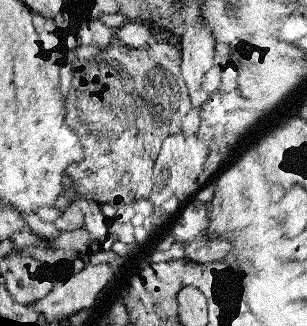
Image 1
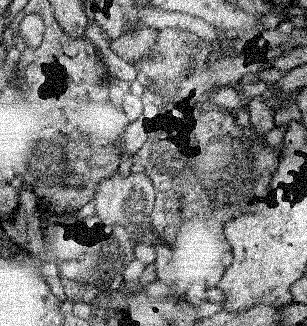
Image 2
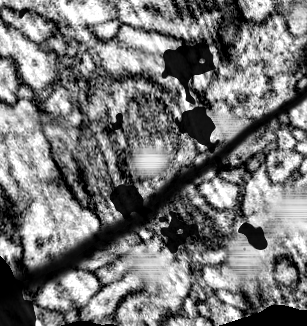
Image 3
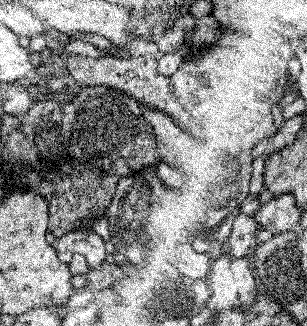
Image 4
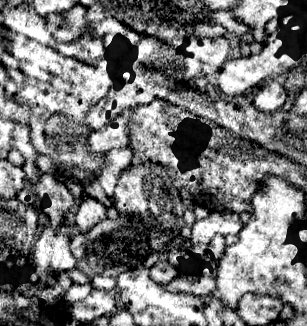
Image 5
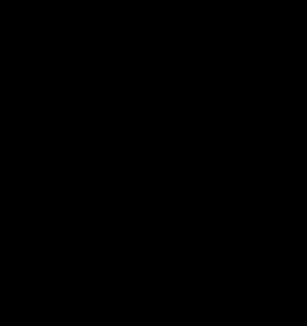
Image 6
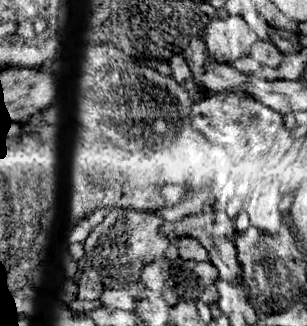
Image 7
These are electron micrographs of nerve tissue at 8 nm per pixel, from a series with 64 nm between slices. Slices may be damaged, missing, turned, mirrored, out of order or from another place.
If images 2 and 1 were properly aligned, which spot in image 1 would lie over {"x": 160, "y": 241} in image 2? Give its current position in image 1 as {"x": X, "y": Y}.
{"x": 129, "y": 205}

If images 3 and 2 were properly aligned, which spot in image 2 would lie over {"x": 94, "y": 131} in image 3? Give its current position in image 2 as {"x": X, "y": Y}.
{"x": 231, "y": 152}

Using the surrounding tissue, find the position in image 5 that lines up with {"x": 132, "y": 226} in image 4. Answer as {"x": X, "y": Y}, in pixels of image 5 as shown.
{"x": 158, "y": 207}

